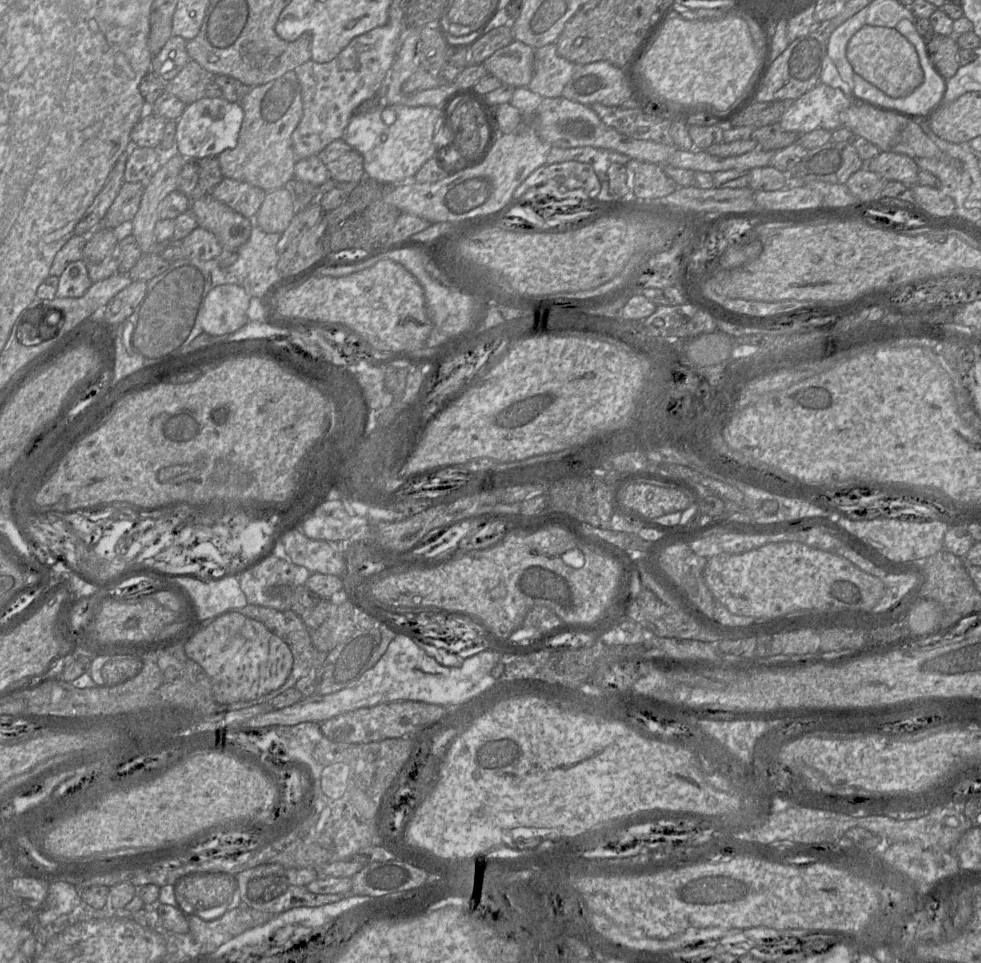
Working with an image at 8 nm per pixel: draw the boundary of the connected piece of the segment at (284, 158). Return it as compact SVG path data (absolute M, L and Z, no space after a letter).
M287 72L271 82L251 88L240 106L244 117L237 145L217 156L223 178L247 182L265 192L289 187L294 180L296 164L292 133L303 116L301 85L296 72Z

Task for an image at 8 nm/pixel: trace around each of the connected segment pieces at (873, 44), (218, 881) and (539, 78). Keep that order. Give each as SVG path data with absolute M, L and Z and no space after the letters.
M864 25L850 38L846 58L856 74L892 98L908 96L924 79L915 47L895 28Z
M186 876L175 885L175 893L180 894L192 907L198 909L199 912L213 905L231 900L235 892L236 883L224 876Z
M555 43L537 48L534 52L533 77L527 88L543 98L560 97L576 67L557 53Z

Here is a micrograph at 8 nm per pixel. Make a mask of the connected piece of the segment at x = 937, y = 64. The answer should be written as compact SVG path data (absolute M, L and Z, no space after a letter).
M934 35L926 39L929 59L937 72L945 79L953 77L958 68L958 50L960 49L953 36Z

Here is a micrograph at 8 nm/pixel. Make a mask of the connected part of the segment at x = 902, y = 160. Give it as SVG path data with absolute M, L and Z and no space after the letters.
M880 152L866 163L866 167L885 181L899 181L912 187L918 184L919 168L914 159L897 152Z

